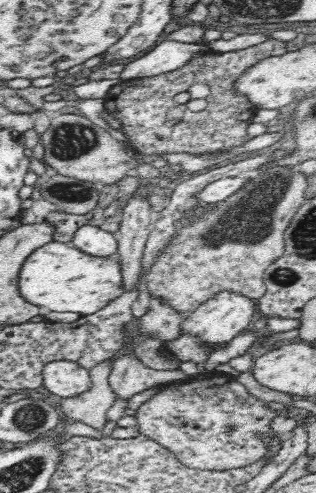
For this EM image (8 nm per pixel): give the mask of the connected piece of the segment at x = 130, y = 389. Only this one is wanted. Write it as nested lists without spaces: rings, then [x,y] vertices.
[[[130,354],[118,356],[112,363],[108,383],[118,398],[130,399],[147,388],[167,383],[190,382],[196,376],[186,375],[180,369],[154,370],[146,367],[137,357]]]

